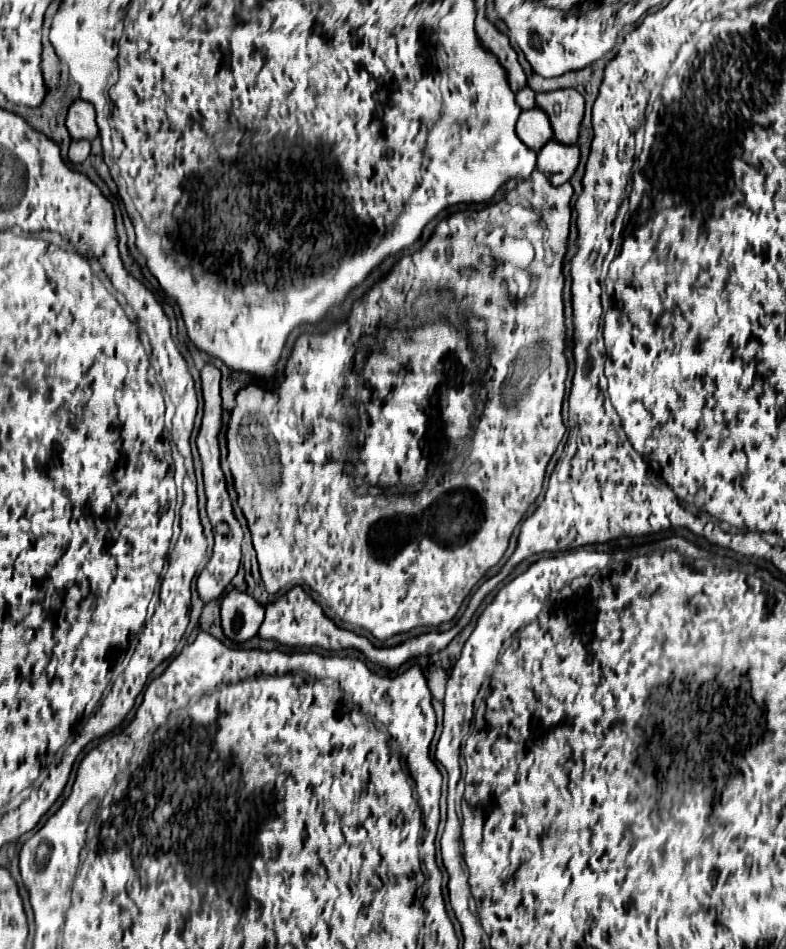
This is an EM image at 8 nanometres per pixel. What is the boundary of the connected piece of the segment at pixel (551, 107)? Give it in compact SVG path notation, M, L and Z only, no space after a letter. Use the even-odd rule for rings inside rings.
M575 89L537 93L535 105L547 113L551 127L555 131L555 139L559 143L563 143L563 145L577 143L585 101ZM555 105L559 105L559 111L555 111Z

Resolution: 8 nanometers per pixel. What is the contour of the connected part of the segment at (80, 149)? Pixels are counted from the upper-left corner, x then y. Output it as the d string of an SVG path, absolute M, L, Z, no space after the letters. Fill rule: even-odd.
M73 141L69 147L69 161L71 163L83 163L89 157L91 151L91 143L89 141Z

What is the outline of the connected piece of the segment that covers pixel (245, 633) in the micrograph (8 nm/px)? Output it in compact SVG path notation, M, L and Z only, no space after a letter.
M237 589L229 591L221 599L221 627L227 639L235 643L249 641L257 635L263 623L263 607Z

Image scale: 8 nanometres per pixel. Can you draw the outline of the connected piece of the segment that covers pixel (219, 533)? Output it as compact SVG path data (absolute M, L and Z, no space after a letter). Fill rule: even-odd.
M205 365L201 369L201 391L203 391L203 401L205 401L205 413L203 413L203 423L197 435L197 449L203 461L203 477L205 477L205 493L207 493L207 515L213 525L213 535L215 535L215 545L213 545L213 555L207 563L207 567L201 571L197 579L197 593L203 599L203 603L221 599L225 587L231 583L231 579L237 575L239 561L241 561L241 541L243 541L243 529L239 521L233 515L233 507L229 501L225 477L219 465L219 443L217 443L217 433L221 427L221 395L219 395L219 381L221 373L215 365Z

